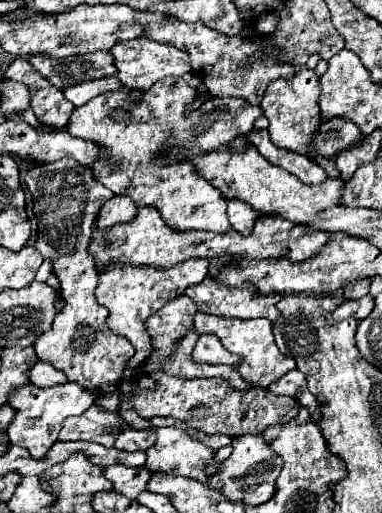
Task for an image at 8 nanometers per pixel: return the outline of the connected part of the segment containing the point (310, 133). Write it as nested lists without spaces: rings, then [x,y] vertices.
[[[304,65],[298,67],[298,73],[292,81],[286,79],[278,79],[272,81],[266,89],[266,95],[262,99],[262,111],[270,121],[270,139],[276,147],[280,149],[288,149],[300,155],[310,157],[312,161],[316,161],[316,165],[320,165],[328,177],[336,177],[340,179],[340,171],[336,169],[336,157],[320,157],[318,153],[314,153],[312,149],[312,141],[316,137],[316,131],[320,129],[320,107],[318,107],[318,97],[320,97],[320,85],[318,85],[318,77],[314,71],[306,69]]]

